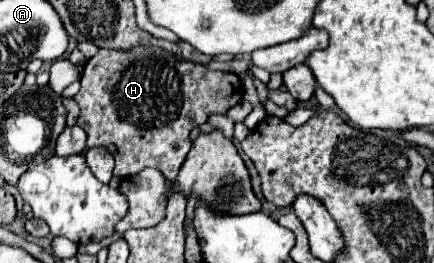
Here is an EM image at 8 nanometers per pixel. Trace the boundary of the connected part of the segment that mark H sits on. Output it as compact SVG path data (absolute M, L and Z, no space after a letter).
M133 47L127 51L99 49L97 55L85 63L81 89L73 99L81 107L77 125L87 133L87 145L101 145L115 157L113 175L131 177L145 167L155 167L167 181L173 181L193 145L189 139L191 129L203 125L211 113L227 113L227 109L241 101L241 95L241 81L233 73L209 71L163 49Z

